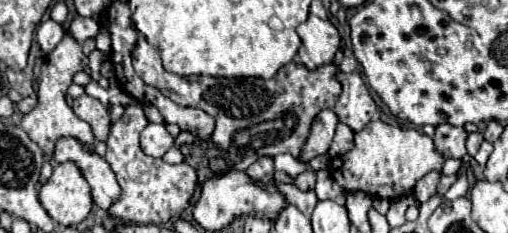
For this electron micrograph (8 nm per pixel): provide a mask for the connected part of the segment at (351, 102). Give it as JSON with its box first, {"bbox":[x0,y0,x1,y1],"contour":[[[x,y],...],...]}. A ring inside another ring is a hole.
{"bbox":[331,71,377,131],"contour":[[[339,71],[337,81],[341,83],[341,95],[331,111],[339,117],[341,123],[349,125],[353,131],[361,131],[377,113],[377,105],[357,71]]]}

